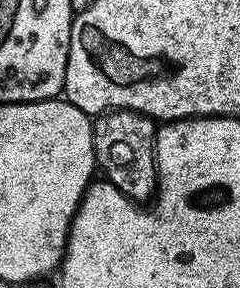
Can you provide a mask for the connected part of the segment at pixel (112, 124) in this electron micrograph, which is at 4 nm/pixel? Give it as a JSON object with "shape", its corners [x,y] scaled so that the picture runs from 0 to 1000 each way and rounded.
{"shape":[[[513,382],[425,389],[383,417],[392,535],[413,594],[492,660],[508,660],[508,674],[571,701],[613,698],[650,663],[654,441],[654,420],[621,403]]]}

